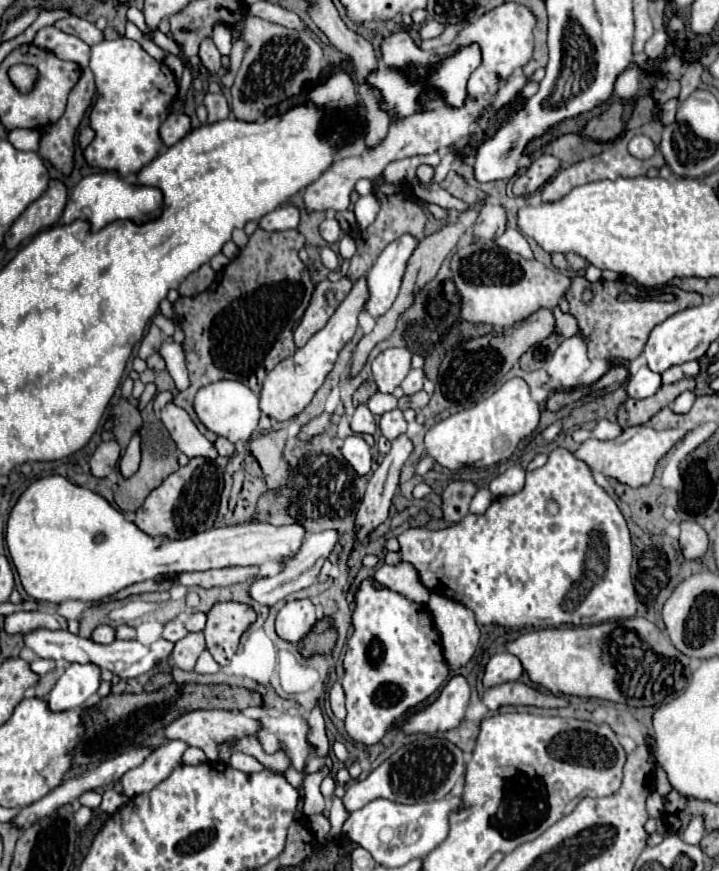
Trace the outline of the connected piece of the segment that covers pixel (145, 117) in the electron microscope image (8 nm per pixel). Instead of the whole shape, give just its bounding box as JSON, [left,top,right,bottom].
[84,37,178,175]

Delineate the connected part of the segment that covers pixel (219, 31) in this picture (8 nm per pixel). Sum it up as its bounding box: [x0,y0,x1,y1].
[212,23,232,55]

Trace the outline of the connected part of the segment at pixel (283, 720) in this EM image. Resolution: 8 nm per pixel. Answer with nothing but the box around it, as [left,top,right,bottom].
[258,715,314,771]

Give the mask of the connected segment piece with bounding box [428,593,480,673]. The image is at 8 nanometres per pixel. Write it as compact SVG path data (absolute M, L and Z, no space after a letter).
M440 593L430 595L428 609L432 611L436 629L442 637L444 657L456 673L472 659L480 641L480 629L474 621L474 613L462 603Z

